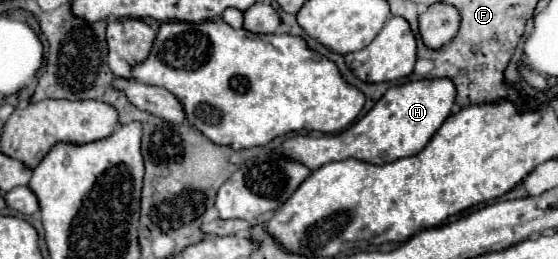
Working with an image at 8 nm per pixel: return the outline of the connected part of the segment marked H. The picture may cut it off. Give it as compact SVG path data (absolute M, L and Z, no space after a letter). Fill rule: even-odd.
M422 79L422 81L408 81L402 85L392 85L380 97L380 101L352 127L336 135L322 135L322 137L304 137L296 135L282 143L280 153L282 157L290 157L306 165L310 171L344 159L358 159L374 165L392 163L402 157L418 155L432 135L440 129L444 119L450 115L450 107L456 97L456 87L450 79Z

